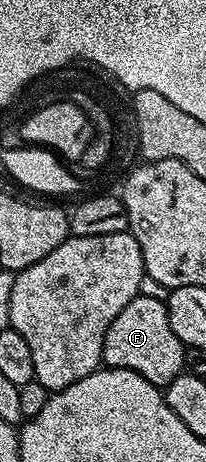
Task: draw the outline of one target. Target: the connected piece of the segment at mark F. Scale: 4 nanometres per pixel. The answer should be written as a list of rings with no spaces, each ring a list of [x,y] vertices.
[[[136,296],[123,310],[119,310],[119,318],[111,322],[111,330],[107,330],[107,338],[103,342],[103,354],[101,355],[104,367],[107,368],[126,368],[143,378],[147,382],[158,386],[170,384],[177,376],[182,375],[184,366],[187,364],[187,349],[184,344],[175,338],[175,330],[171,330],[169,315],[165,309],[166,301],[159,298]]]

